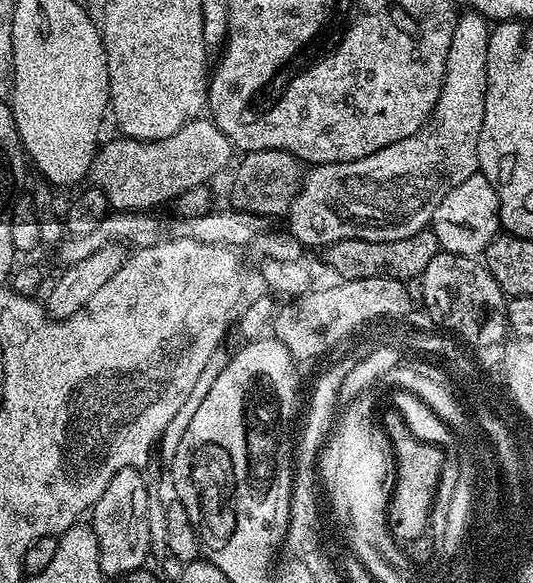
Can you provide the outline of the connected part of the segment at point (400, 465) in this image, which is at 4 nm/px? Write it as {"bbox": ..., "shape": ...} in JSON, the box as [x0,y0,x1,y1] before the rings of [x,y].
{"bbox":[385,411,446,545],"shape":[[[388,411],[385,418],[389,423],[387,438],[393,446],[393,465],[395,478],[393,494],[389,497],[389,531],[394,539],[408,545],[412,539],[420,540],[430,530],[429,514],[433,511],[433,502],[439,499],[440,470],[443,468],[446,452],[435,444],[429,444],[406,431],[403,417],[397,411]]]}

